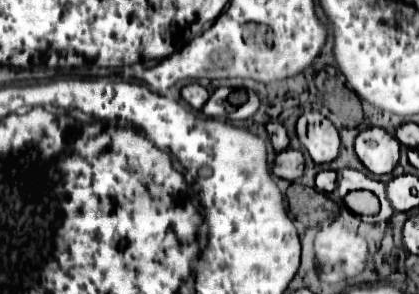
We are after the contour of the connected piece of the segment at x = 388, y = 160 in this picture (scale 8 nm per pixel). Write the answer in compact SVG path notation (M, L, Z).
M371 127L357 135L355 153L371 173L391 173L399 161L399 141L385 129Z

